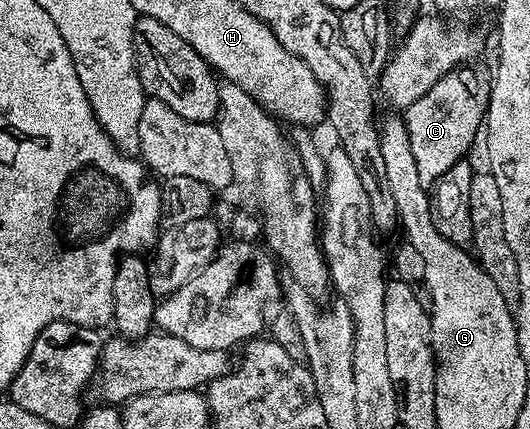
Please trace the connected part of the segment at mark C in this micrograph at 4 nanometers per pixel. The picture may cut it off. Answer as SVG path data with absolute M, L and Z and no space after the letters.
M458 66L448 72L423 98L404 109L403 119L411 138L411 154L415 154L415 166L419 166L419 182L427 186L437 183L437 179L455 162L466 159L473 139L478 139L483 128L485 113L489 110L491 91L490 73L483 69Z

